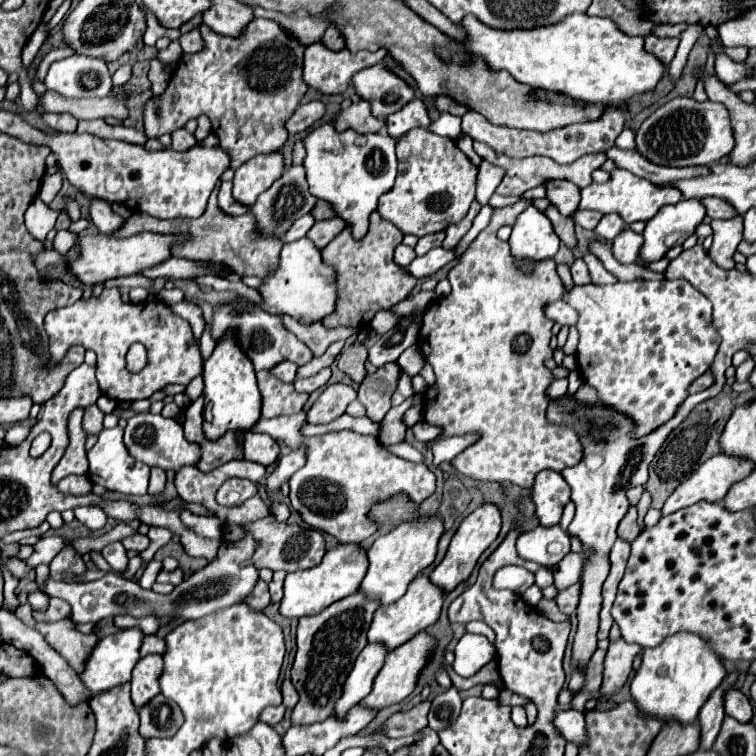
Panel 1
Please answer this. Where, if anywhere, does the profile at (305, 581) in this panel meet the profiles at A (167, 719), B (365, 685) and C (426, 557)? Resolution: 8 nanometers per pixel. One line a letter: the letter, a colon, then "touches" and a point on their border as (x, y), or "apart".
A: apart
B: apart
C: touches (364, 570)

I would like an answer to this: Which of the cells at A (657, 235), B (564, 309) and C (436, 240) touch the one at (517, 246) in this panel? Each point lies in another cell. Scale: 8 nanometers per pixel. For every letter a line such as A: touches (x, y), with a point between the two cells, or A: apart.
A: apart
B: apart
C: apart

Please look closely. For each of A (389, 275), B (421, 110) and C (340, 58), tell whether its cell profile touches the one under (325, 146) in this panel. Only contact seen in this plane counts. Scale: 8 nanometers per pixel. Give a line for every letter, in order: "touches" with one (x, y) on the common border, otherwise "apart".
A: touches (365, 231)
B: touches (389, 135)
C: apart

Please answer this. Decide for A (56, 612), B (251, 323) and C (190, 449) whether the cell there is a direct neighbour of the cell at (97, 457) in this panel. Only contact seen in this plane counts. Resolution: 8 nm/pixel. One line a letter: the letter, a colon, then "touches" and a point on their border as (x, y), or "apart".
A: apart
B: apart
C: touches (131, 454)

